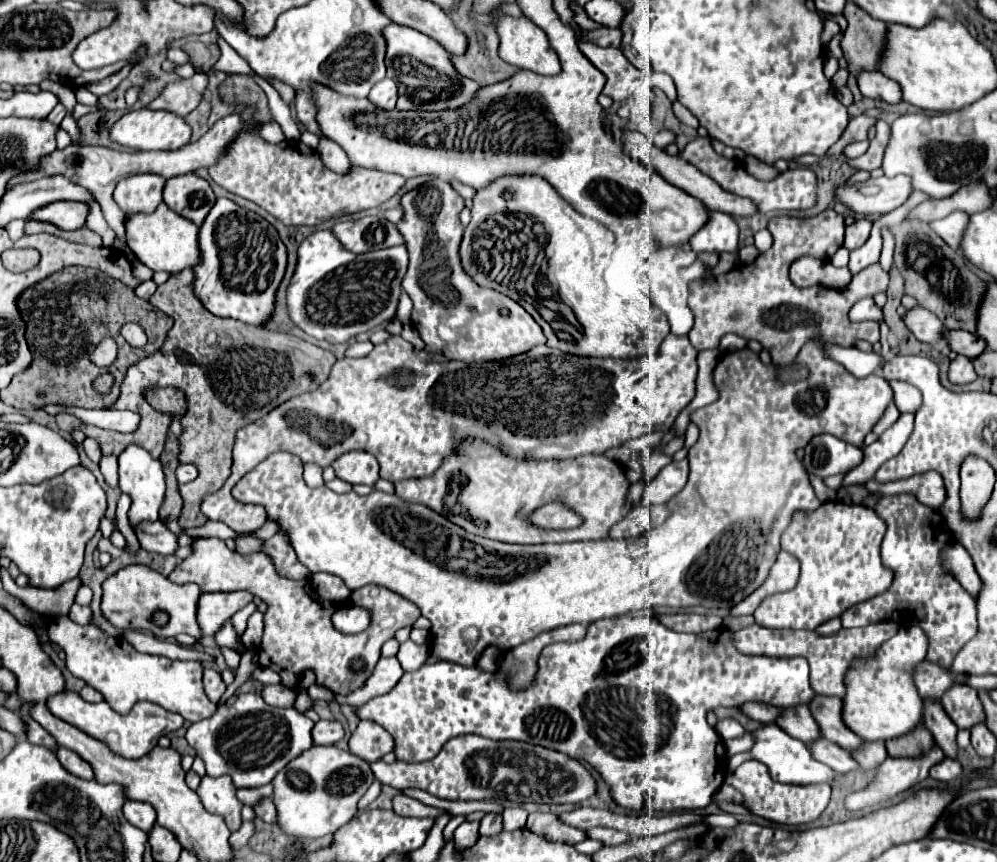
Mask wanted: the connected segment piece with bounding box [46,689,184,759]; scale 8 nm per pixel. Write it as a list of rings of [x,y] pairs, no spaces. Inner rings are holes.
[[[66,689],[66,691],[56,693],[50,699],[46,699],[46,707],[58,719],[62,719],[62,721],[78,727],[86,735],[106,743],[108,749],[112,749],[116,755],[122,755],[126,759],[144,757],[148,751],[152,751],[152,747],[158,743],[158,739],[162,735],[166,735],[170,731],[176,731],[184,723],[184,719],[180,715],[166,711],[166,709],[158,707],[156,703],[142,701],[142,703],[136,703],[128,715],[120,715],[120,713],[112,711],[112,707],[106,701],[102,701],[102,703],[86,703],[72,689]]]

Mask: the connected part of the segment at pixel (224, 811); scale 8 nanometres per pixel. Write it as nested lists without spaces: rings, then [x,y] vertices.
[[[204,775],[200,781],[200,787],[196,791],[206,807],[206,811],[222,815],[230,831],[240,829],[242,825],[242,803],[236,799],[236,787],[232,787],[232,779],[228,775],[212,779],[210,775]]]

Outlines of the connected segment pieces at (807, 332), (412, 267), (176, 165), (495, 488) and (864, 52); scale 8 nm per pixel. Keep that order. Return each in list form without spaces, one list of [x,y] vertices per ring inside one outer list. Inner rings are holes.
[[[826,209],[824,213],[820,213],[816,217],[810,217],[810,219],[776,217],[776,219],[772,219],[768,223],[768,229],[770,229],[770,233],[774,237],[774,245],[766,253],[760,253],[750,265],[738,265],[730,273],[718,275],[712,281],[690,283],[688,305],[690,305],[692,313],[694,313],[694,327],[688,333],[690,343],[698,351],[704,351],[704,349],[716,349],[718,343],[720,343],[720,339],[722,339],[722,335],[726,335],[726,333],[736,333],[736,335],[740,335],[744,339],[756,339],[756,341],[760,341],[770,351],[772,361],[780,365],[780,375],[786,381],[794,381],[794,379],[806,377],[804,369],[796,371],[796,369],[790,369],[790,365],[796,359],[796,355],[802,349],[802,345],[808,343],[810,339],[822,339],[822,341],[836,343],[836,345],[842,345],[842,347],[852,347],[856,339],[866,339],[868,343],[876,343],[878,337],[880,337],[878,323],[876,321],[852,323],[848,319],[848,311],[850,311],[850,307],[854,305],[856,299],[860,299],[860,297],[872,297],[874,293],[886,289],[886,285],[888,285],[888,273],[880,267],[880,263],[874,263],[870,267],[870,273],[866,273],[866,281],[864,283],[860,283],[856,287],[848,285],[844,291],[830,289],[830,287],[824,287],[824,285],[814,285],[814,287],[802,289],[802,287],[796,287],[790,281],[790,277],[788,277],[788,269],[790,269],[790,265],[796,259],[800,259],[804,255],[810,255],[814,259],[828,261],[840,249],[840,245],[844,241],[844,217],[838,215],[834,209]]]
[[[428,181],[406,193],[402,197],[402,207],[404,219],[396,227],[402,233],[410,255],[402,287],[414,303],[412,325],[426,343],[424,349],[444,353],[450,359],[476,363],[500,361],[546,343],[542,327],[524,307],[494,289],[476,285],[464,273],[458,261],[458,247],[464,235],[464,225],[460,223],[464,199],[452,185],[444,181]]]
[[[228,115],[228,117],[220,119],[220,121],[216,121],[196,143],[190,143],[190,145],[186,145],[182,149],[176,149],[176,151],[126,153],[126,151],[116,151],[116,149],[106,149],[106,147],[68,145],[66,149],[52,151],[52,155],[44,155],[44,159],[40,159],[40,167],[36,171],[24,171],[24,175],[16,175],[16,179],[8,181],[6,191],[10,191],[16,183],[30,183],[30,181],[42,179],[46,175],[64,175],[72,183],[90,189],[94,193],[94,197],[100,201],[104,219],[116,231],[120,243],[122,243],[122,253],[130,261],[134,261],[134,253],[126,247],[124,213],[120,209],[116,209],[116,203],[112,201],[112,189],[116,187],[116,183],[120,179],[136,175],[136,173],[156,173],[156,175],[162,175],[162,177],[170,179],[170,177],[178,177],[178,175],[184,175],[184,173],[194,173],[194,171],[198,171],[202,167],[212,167],[214,163],[218,163],[218,159],[222,159],[224,151],[232,143],[232,139],[236,139],[236,135],[240,135],[244,129],[246,129],[246,123],[244,123],[244,119],[240,115]]]
[[[468,441],[464,443],[458,455],[450,455],[444,461],[444,465],[436,471],[436,475],[432,475],[432,479],[398,481],[396,495],[408,503],[420,503],[434,509],[436,513],[444,515],[446,519],[464,527],[466,531],[472,531],[474,535],[482,535],[504,543],[564,543],[564,541],[606,539],[612,525],[616,525],[630,511],[628,507],[630,485],[622,469],[624,467],[620,467],[616,461],[606,459],[604,455],[580,455],[566,461],[516,461],[502,455],[498,449],[490,447],[488,443]],[[554,499],[568,501],[584,519],[576,515],[576,511],[572,511],[566,503],[554,501]]]
[[[848,1],[844,9],[848,29],[842,37],[842,51],[848,61],[850,75],[858,77],[860,71],[878,71],[882,53],[886,49],[888,25],[872,19],[856,3]]]

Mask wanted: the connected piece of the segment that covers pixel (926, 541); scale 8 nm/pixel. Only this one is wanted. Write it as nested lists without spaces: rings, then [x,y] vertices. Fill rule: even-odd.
[[[906,493],[882,497],[874,511],[888,523],[888,531],[882,541],[882,563],[894,571],[894,587],[846,609],[840,617],[842,627],[866,627],[870,623],[890,619],[900,625],[924,627],[924,633],[930,639],[928,659],[948,667],[960,647],[978,633],[974,597],[970,597],[960,583],[940,567],[940,549],[952,541],[952,531],[948,529],[942,513],[932,511]]]

